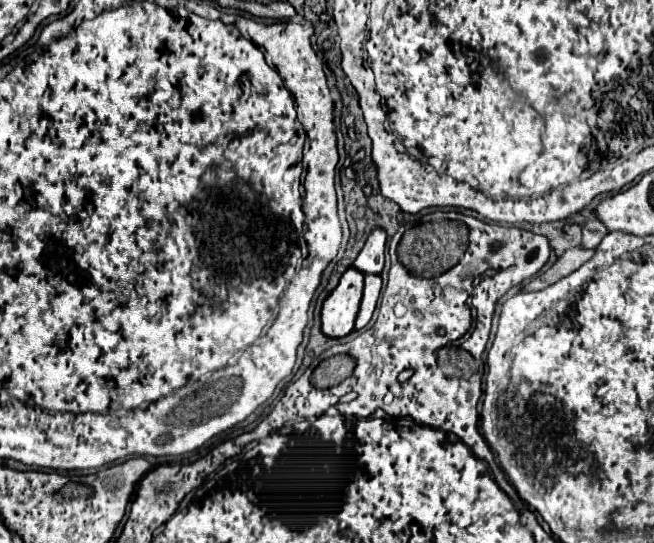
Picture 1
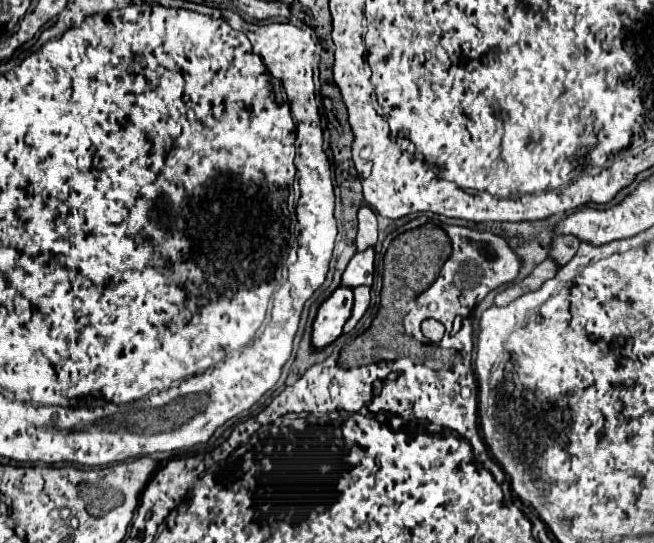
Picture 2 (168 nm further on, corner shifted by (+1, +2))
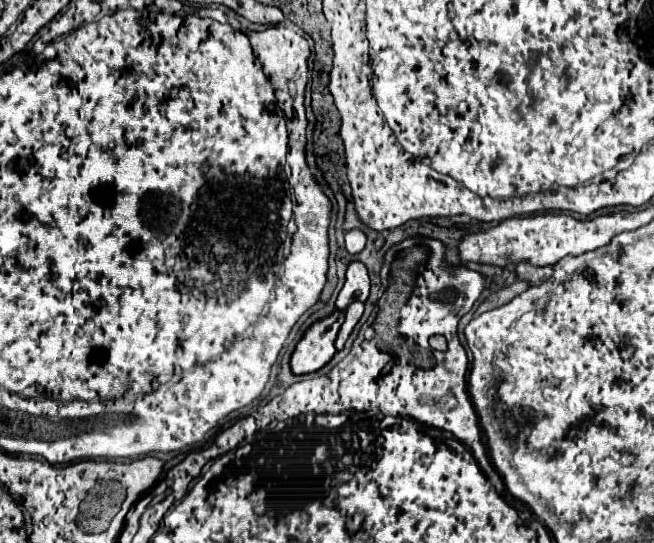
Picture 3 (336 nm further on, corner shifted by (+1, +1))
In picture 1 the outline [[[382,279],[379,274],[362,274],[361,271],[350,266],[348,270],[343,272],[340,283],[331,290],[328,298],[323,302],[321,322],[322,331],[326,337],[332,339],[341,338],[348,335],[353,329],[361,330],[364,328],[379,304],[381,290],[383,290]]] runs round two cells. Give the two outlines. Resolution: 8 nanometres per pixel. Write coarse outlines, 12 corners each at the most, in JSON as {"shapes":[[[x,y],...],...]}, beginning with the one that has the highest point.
{"shapes":[[[350,266],[323,302],[321,329],[332,339],[354,329],[364,274]],[[364,274],[355,330],[364,328],[379,304],[382,279]]]}

